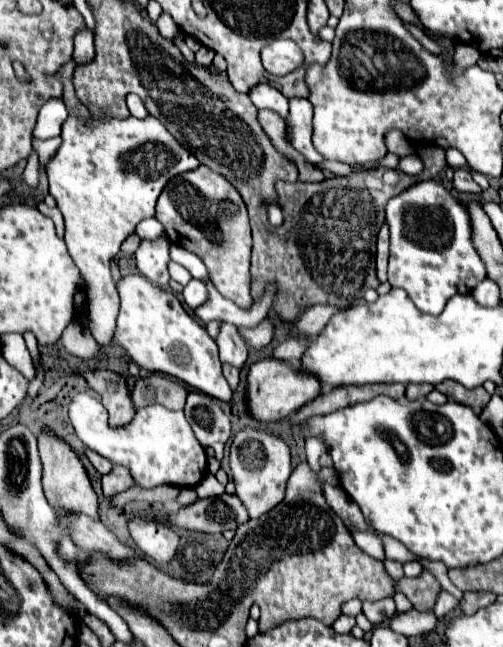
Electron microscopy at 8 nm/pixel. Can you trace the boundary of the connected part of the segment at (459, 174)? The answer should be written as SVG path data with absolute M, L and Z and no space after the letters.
M456 168L456 170L454 170L454 180L452 180L452 184L454 184L454 188L460 190L460 192L474 192L474 194L482 192L480 186L472 180L470 170L466 170L466 168Z

